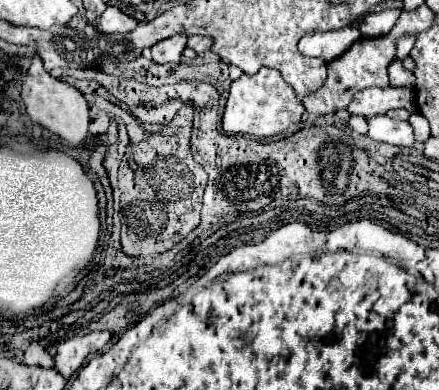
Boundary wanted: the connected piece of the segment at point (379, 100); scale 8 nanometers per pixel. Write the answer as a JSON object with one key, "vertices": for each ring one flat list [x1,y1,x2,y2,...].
{"vertices":[[391,86,387,88,366,88,354,96,352,104,348,106,348,112,372,118,376,114,386,114,392,108,406,108,410,112,416,112,414,90]]}

